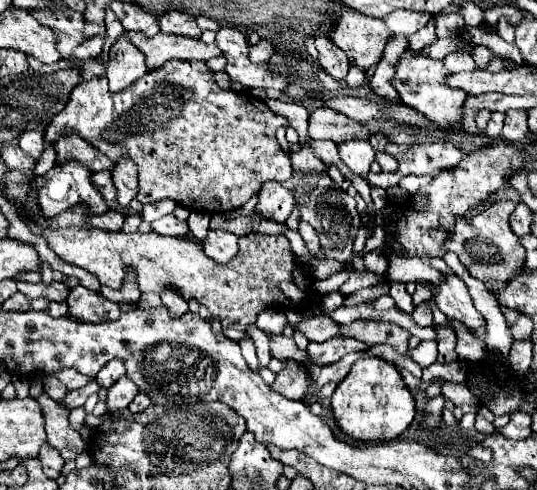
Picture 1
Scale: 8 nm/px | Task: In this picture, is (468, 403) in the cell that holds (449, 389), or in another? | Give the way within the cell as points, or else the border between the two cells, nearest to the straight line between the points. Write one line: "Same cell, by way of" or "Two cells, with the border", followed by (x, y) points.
Same cell, by way of (459, 395)

